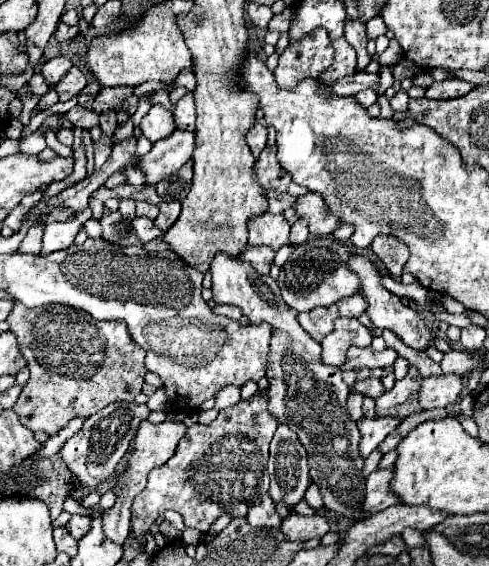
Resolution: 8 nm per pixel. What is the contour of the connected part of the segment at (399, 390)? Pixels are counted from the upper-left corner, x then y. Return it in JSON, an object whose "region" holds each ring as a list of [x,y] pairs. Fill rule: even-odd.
{"region":[[[410,366],[410,372],[406,374],[406,378],[396,380],[394,388],[384,392],[378,400],[376,400],[376,416],[398,416],[398,418],[406,418],[414,412],[420,412],[422,406],[418,404],[418,388],[423,378],[414,366]]]}

